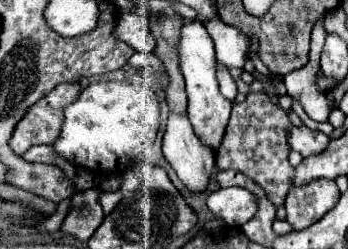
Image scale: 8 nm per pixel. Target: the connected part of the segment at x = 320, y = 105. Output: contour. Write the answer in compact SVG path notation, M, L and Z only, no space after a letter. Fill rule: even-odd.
M323 19L317 21L311 33L311 53L309 53L309 63L301 69L295 69L285 75L285 87L287 95L295 95L297 101L301 103L303 111L313 119L313 121L327 121L331 107L327 105L327 93L319 89L317 85L317 71L319 71L319 55L325 43L325 31L323 31Z

